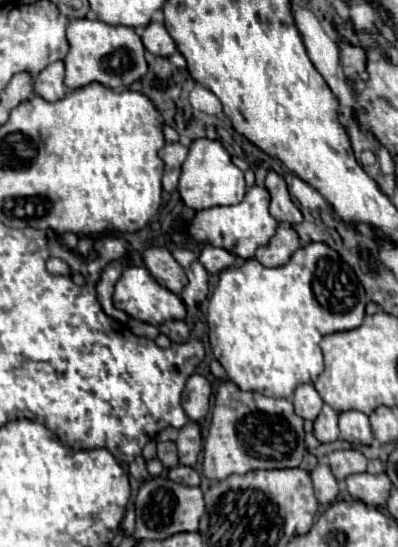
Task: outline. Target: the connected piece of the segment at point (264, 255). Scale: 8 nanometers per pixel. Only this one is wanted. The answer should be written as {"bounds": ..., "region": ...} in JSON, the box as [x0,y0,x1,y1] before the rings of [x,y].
{"bounds":[255,226,301,268],"region":[[[279,226],[269,244],[261,246],[255,252],[255,258],[261,264],[267,264],[267,268],[277,268],[279,264],[287,264],[287,260],[299,246],[301,244],[297,232],[291,226]]]}

